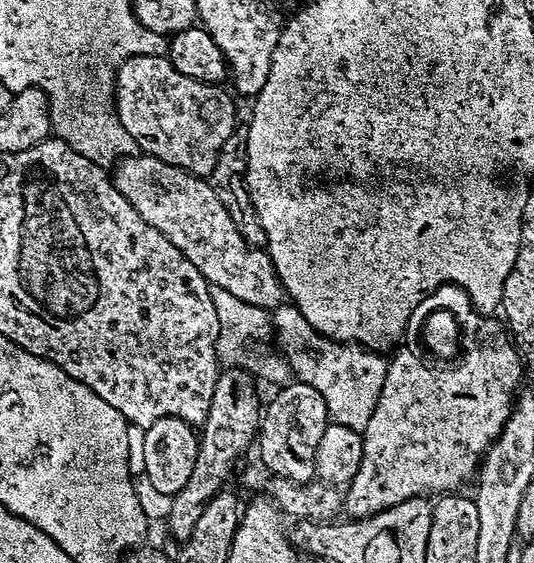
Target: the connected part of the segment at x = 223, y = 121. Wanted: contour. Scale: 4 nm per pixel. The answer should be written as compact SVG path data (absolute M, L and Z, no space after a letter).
M165 55L131 57L117 69L117 116L123 129L131 133L134 144L144 154L154 155L159 161L167 161L167 165L175 165L179 169L191 172L192 175L209 177L213 174L223 143L231 137L238 126L237 111L229 100L230 92L221 90L225 89L217 85L200 83L191 77L183 77L183 73L179 73L179 69L175 69Z

